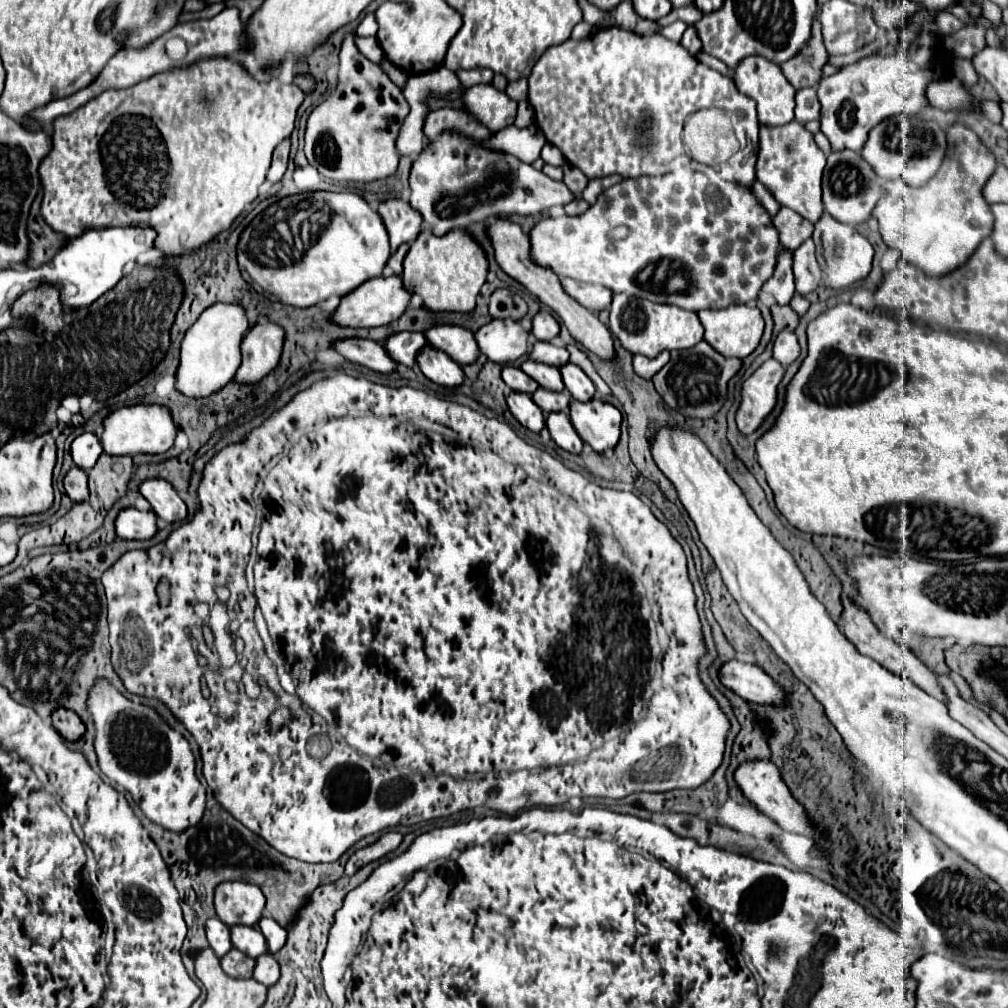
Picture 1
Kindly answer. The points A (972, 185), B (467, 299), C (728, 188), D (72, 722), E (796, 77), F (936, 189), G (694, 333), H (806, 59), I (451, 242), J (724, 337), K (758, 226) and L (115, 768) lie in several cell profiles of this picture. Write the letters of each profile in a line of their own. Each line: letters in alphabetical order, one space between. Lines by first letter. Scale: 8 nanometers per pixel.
A F
B I
C K
D
E H
G
J
L

